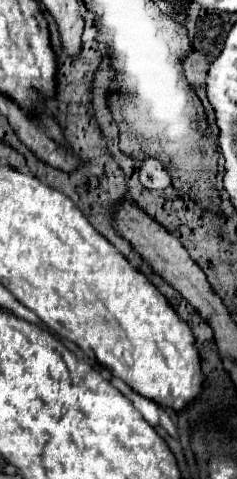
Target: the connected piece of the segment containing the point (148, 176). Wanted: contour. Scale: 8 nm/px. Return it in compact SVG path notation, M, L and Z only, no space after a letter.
M146 159L140 167L140 183L146 189L166 189L170 187L170 175L158 159Z

